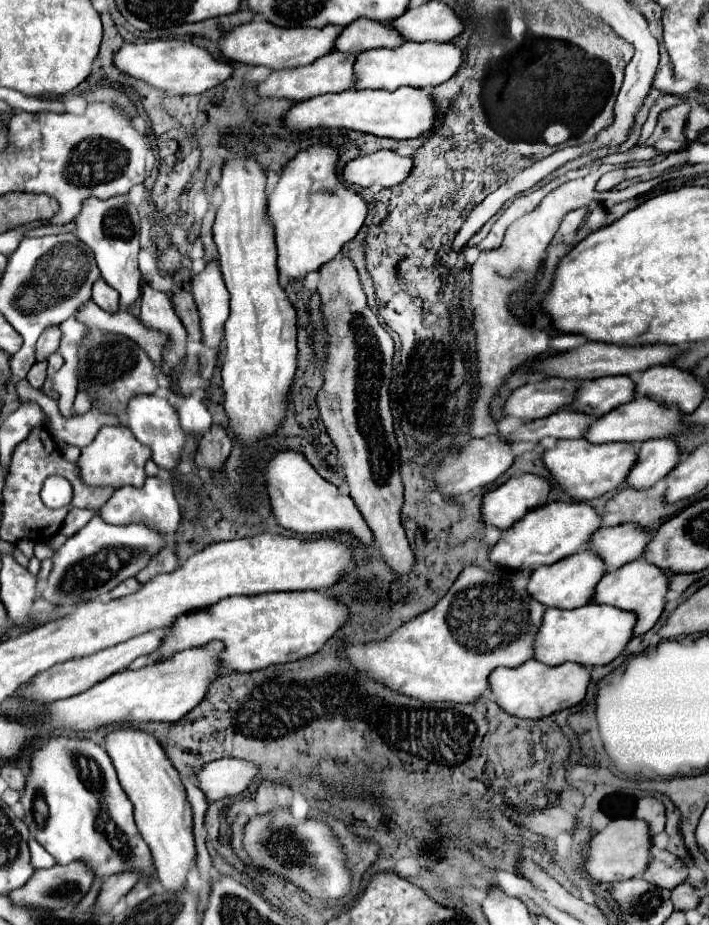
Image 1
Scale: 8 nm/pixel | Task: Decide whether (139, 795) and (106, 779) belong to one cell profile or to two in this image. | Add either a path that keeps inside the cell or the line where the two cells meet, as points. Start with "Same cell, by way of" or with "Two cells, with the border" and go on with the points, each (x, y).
Two cells, with the border (103, 746), (114, 764), (118, 781), (124, 793), (132, 802), (138, 831), (148, 844), (152, 854), (155, 867), (154, 873)

